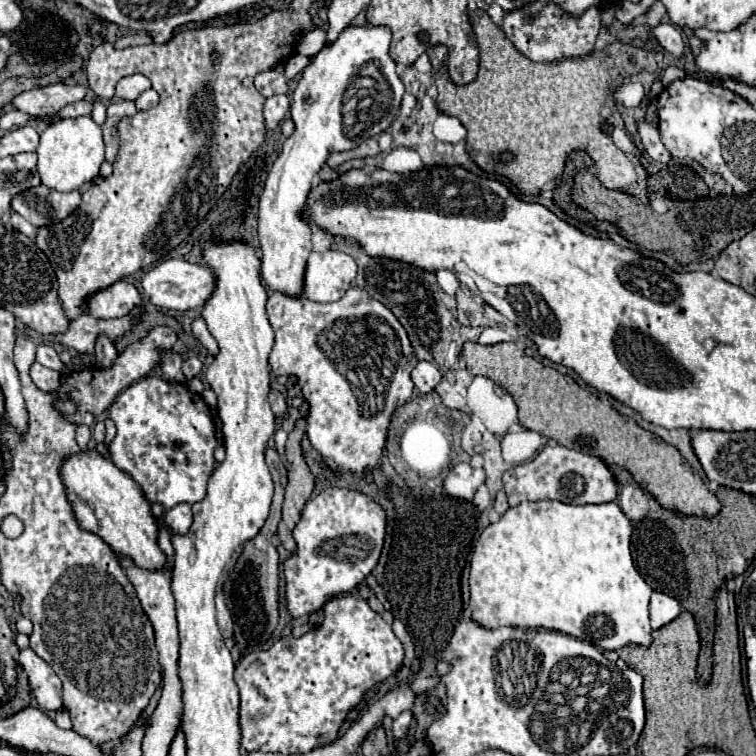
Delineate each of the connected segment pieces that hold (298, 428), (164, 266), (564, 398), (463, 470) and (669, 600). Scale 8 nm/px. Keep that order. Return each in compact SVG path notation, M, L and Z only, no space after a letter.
M301 417L295 423L295 429L289 433L287 449L285 449L289 483L287 483L287 489L285 489L283 519L279 523L277 535L281 537L283 547L291 553L297 551L295 539L291 535L291 527L295 527L299 523L301 511L303 511L303 507L305 507L305 503L311 497L313 487L315 487L315 477L311 475L311 471L305 463L305 457L303 457L303 451L301 451L301 439L305 435L305 429L307 429L307 421Z
M167 259L157 265L153 265L141 279L143 287L143 297L151 301L155 307L161 309L173 309L173 311L189 311L203 307L203 303L211 297L215 279L211 269L205 265L195 265L185 259Z
M513 341L497 345L465 343L461 357L473 375L489 377L509 395L513 395L519 407L519 423L523 427L537 431L547 439L555 439L569 449L577 449L589 455L595 453L607 465L615 463L625 467L635 477L635 481L665 509L707 517L719 513L719 499L707 489L703 477L693 471L691 463L679 453L679 449L659 441L659 437L655 437L651 431L639 427L635 419L615 411L605 397L597 397L583 389L569 375L559 373L551 365L545 367L533 357L527 357Z
M459 463L449 471L443 487L451 497L473 501L473 495L483 481L485 481L483 469L473 469L469 463Z
M655 591L651 595L649 613L651 613L651 629L659 629L659 627L671 623L681 613L681 607L673 597Z

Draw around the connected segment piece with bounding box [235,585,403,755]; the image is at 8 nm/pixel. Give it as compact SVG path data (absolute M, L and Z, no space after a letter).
M361 585L355 593L351 593L351 595L347 595L347 597L333 597L333 599L329 599L329 601L325 603L325 607L323 607L323 609L325 609L325 621L323 621L317 629L309 631L307 635L303 635L303 637L299 637L299 639L295 639L295 637L291 637L291 635L289 635L289 637L281 637L271 649L267 649L267 651L257 651L257 653L249 653L249 655L245 655L245 657L239 661L239 665L235 667L235 683L237 683L239 693L241 693L239 725L241 725L241 733L243 733L241 747L243 747L245 751L273 751L273 753L289 753L289 755L295 755L295 753L307 753L307 751L311 751L311 749L315 749L315 747L323 747L323 745L331 743L331 741L337 737L337 731L339 731L341 723L345 721L347 713L349 713L355 705L359 705L359 701L363 699L363 693L365 693L367 689L371 689L373 685L383 683L387 677L393 677L393 675L399 671L399 667L401 667L401 663L403 663L403 647L401 647L401 641L393 635L391 625L385 623L375 611L371 611L371 607L369 607L367 601L365 601L365 597L369 597L369 595L371 595L371 589L367 589L367 587Z

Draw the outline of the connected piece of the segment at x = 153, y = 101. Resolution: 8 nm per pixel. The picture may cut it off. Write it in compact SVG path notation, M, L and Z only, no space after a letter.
M153 89L141 93L141 95L135 99L135 107L137 107L137 109L151 109L151 107L155 107L157 103L159 103L159 95L157 95Z

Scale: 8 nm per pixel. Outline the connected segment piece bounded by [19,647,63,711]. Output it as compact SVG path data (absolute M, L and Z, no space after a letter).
M21 649L21 667L29 677L29 687L43 711L59 711L63 697L63 683L57 673L33 649Z

